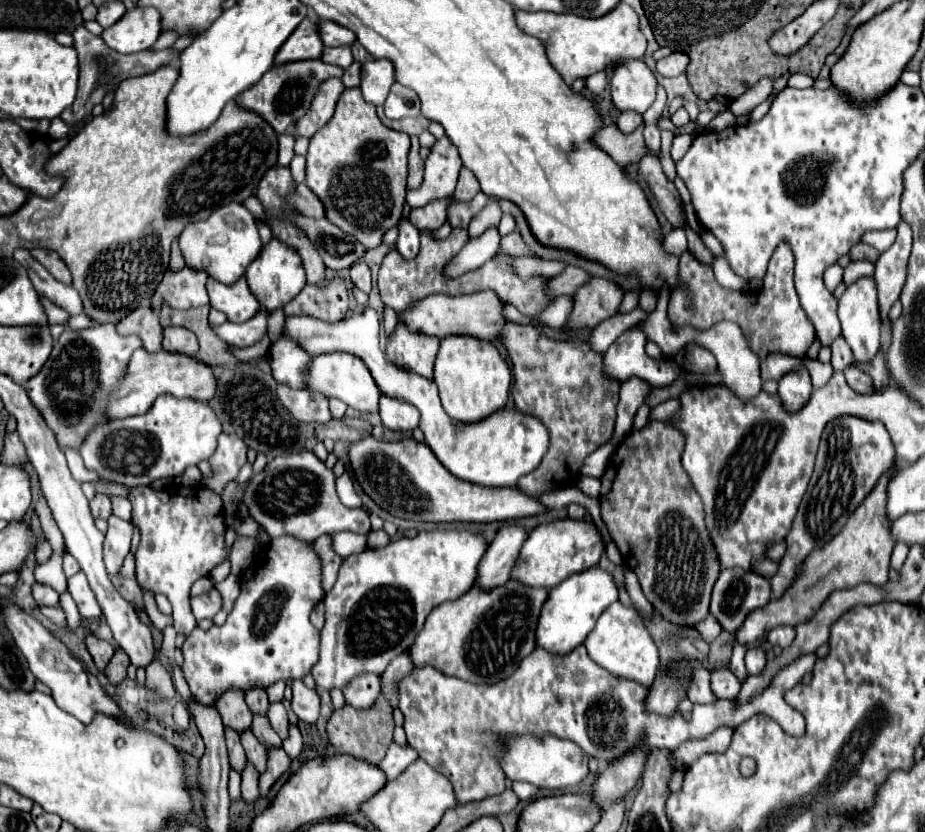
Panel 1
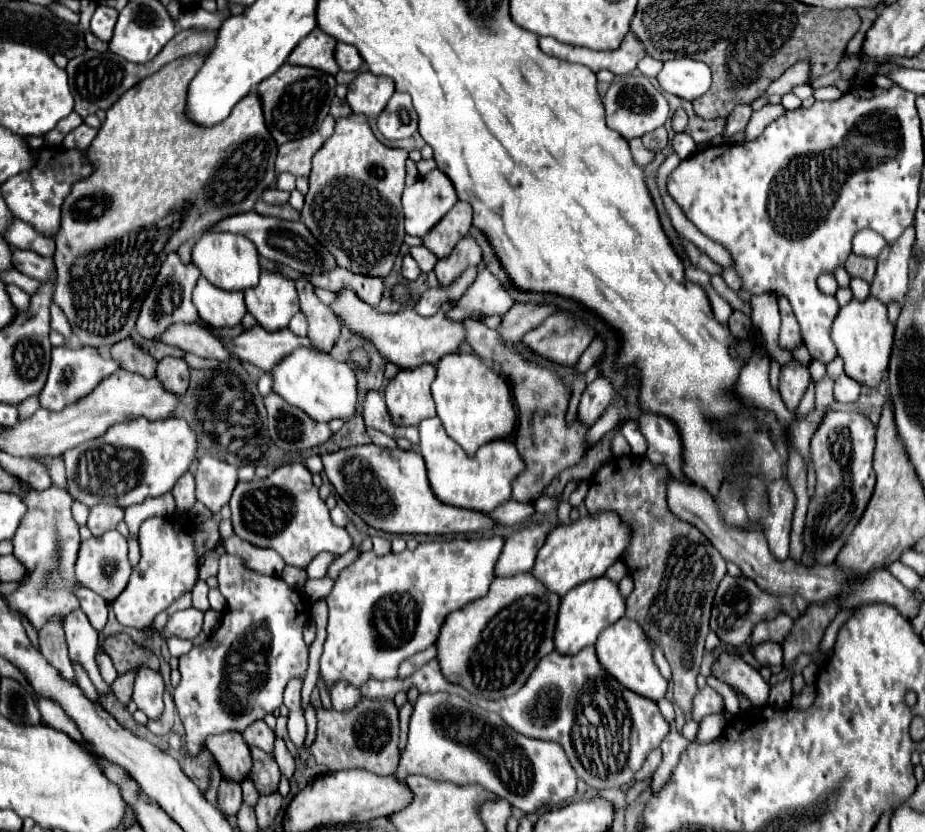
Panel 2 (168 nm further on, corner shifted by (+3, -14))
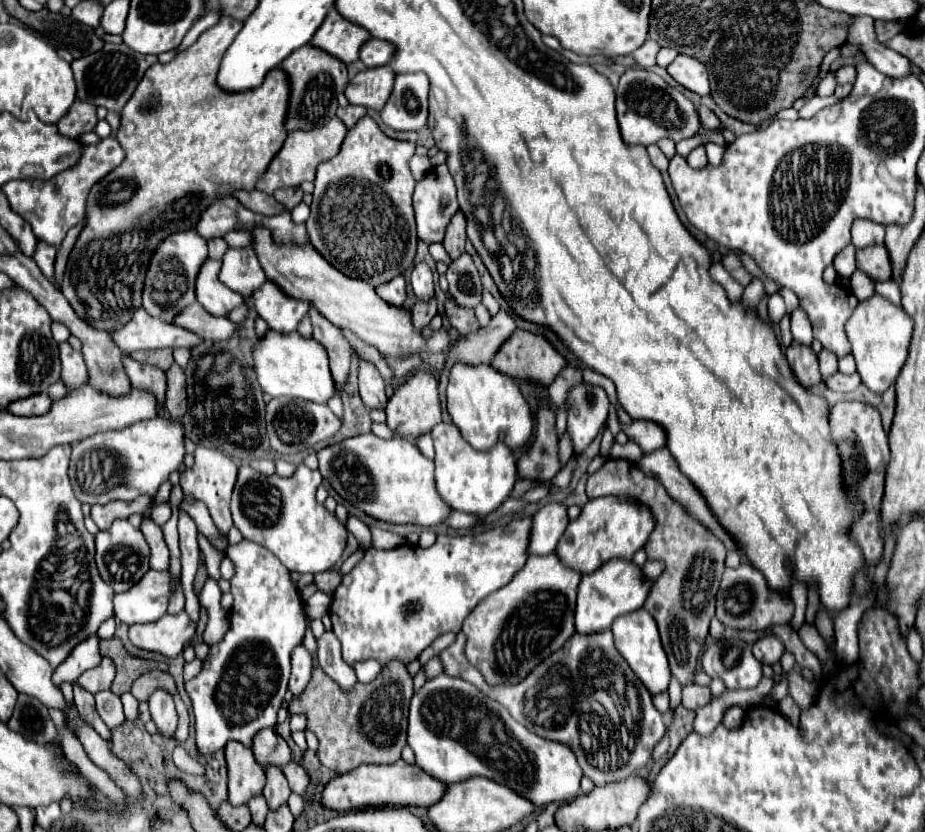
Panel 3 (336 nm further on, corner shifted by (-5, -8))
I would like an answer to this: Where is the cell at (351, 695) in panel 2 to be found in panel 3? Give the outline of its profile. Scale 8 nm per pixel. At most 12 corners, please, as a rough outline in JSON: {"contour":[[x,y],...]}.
{"contour":[[333,632],[319,640],[319,664],[343,690],[357,684]]}

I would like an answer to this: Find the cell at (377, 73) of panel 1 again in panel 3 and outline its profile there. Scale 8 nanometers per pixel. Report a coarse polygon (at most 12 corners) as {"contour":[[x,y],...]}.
{"contour":[[385,64],[359,72],[345,88],[351,104],[381,110],[395,72]]}

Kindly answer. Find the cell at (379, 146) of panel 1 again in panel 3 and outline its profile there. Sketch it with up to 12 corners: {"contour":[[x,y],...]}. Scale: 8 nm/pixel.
{"contour":[[371,116],[317,166],[309,240],[377,286],[413,264],[415,144]]}

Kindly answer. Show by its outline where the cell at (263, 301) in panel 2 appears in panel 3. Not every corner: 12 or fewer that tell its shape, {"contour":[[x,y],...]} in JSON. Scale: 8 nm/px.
{"contour":[[271,280],[251,302],[271,330],[297,330],[309,302],[287,296]]}

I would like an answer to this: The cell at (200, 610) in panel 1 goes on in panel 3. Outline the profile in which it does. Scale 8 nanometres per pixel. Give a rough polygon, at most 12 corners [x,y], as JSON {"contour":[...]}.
{"contour":[[185,610],[157,622],[129,626],[143,650],[175,658],[195,636]]}

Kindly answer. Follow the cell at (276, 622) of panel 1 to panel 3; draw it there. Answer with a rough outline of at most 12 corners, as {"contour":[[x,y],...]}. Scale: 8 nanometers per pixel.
{"contour":[[263,546],[227,548],[229,630],[185,682],[199,756],[277,724],[307,616]]}

